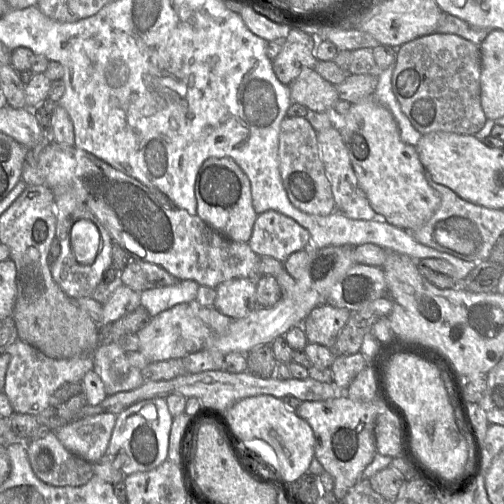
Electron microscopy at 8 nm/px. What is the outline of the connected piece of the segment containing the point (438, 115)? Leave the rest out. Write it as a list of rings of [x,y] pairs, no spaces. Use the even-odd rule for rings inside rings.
[[[434,32],[396,48],[392,90],[401,110],[422,135],[438,131],[475,135],[487,120],[481,106],[480,75],[478,45],[455,34]]]

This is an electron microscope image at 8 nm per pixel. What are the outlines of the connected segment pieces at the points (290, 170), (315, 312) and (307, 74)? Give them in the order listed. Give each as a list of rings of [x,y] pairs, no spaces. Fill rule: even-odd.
[[[286,116],[280,125],[278,145],[279,171],[290,202],[312,215],[327,216],[336,210],[331,183],[320,157],[317,132],[305,117]]]
[[[323,304],[314,308],[301,324],[308,343],[333,348],[338,334],[351,316],[345,308]]]
[[[304,70],[290,85],[292,103],[326,112],[340,100],[336,87],[314,70]]]

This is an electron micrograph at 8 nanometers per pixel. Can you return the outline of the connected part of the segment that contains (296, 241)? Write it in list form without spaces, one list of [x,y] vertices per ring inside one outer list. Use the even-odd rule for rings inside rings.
[[[268,210],[258,214],[248,245],[258,256],[267,256],[284,263],[294,252],[306,249],[309,232],[292,218]]]

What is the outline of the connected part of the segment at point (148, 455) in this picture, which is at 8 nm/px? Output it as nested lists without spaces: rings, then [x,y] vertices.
[[[165,397],[137,402],[117,415],[106,454],[125,476],[150,471],[168,459],[169,434],[173,417]]]

